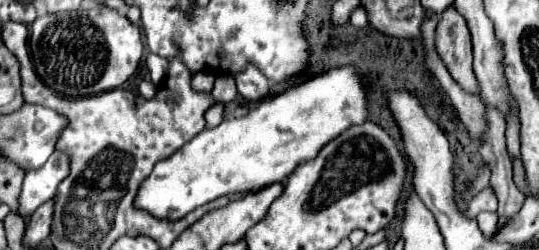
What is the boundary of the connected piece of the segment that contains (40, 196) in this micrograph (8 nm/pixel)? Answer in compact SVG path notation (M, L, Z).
M54 151L54 155L50 155L50 159L40 169L26 171L20 195L20 215L24 219L30 217L42 203L56 195L58 185L70 173L68 165L70 165L68 155Z

